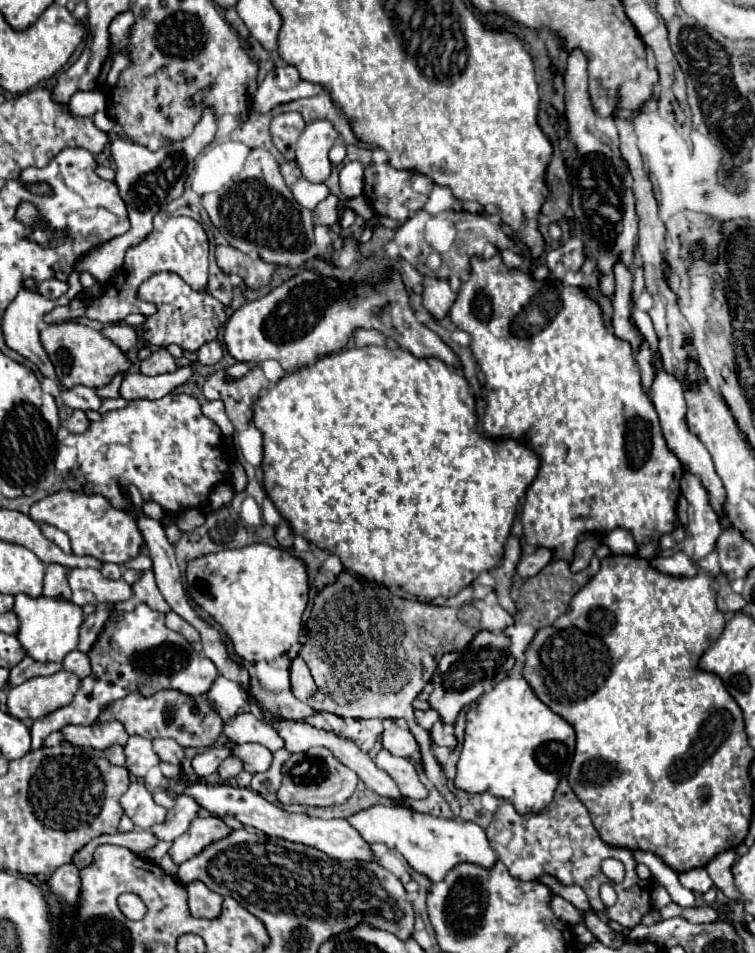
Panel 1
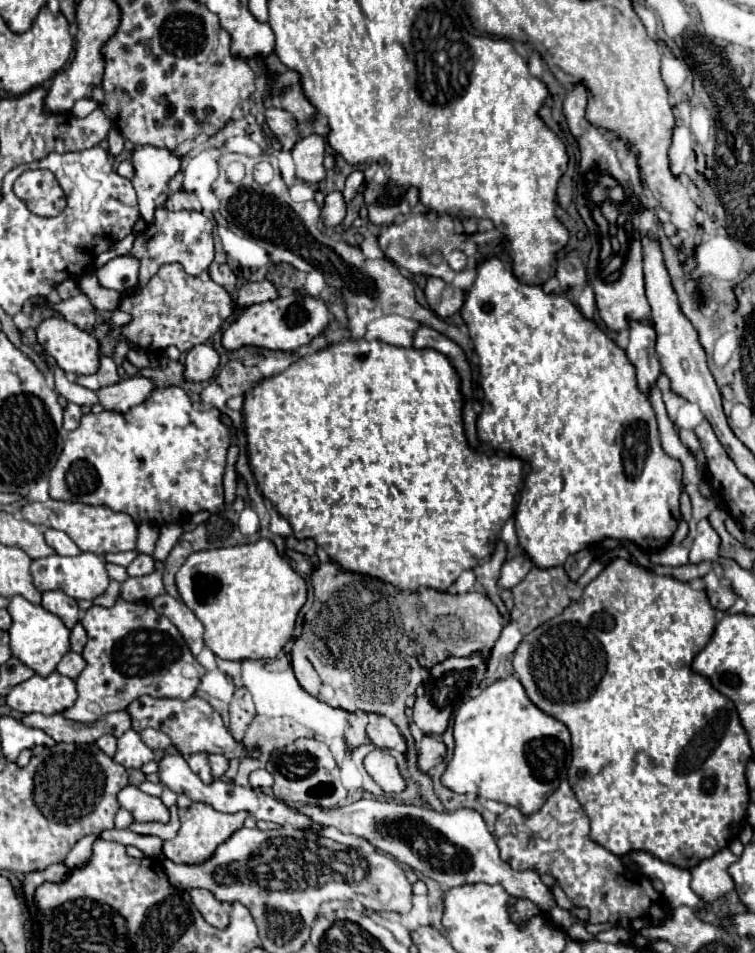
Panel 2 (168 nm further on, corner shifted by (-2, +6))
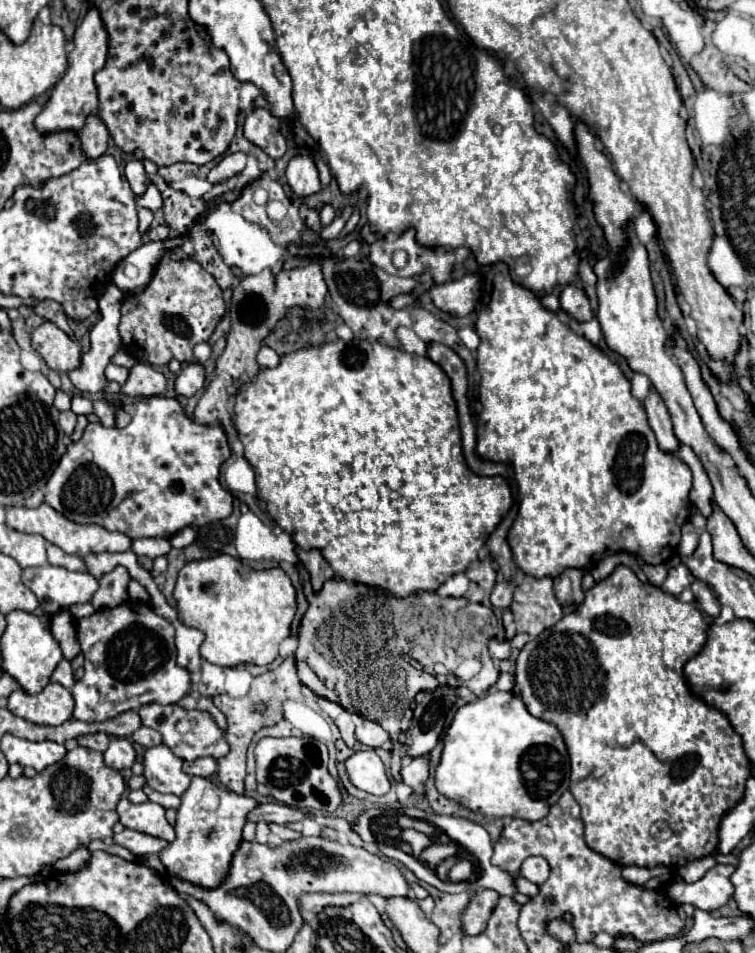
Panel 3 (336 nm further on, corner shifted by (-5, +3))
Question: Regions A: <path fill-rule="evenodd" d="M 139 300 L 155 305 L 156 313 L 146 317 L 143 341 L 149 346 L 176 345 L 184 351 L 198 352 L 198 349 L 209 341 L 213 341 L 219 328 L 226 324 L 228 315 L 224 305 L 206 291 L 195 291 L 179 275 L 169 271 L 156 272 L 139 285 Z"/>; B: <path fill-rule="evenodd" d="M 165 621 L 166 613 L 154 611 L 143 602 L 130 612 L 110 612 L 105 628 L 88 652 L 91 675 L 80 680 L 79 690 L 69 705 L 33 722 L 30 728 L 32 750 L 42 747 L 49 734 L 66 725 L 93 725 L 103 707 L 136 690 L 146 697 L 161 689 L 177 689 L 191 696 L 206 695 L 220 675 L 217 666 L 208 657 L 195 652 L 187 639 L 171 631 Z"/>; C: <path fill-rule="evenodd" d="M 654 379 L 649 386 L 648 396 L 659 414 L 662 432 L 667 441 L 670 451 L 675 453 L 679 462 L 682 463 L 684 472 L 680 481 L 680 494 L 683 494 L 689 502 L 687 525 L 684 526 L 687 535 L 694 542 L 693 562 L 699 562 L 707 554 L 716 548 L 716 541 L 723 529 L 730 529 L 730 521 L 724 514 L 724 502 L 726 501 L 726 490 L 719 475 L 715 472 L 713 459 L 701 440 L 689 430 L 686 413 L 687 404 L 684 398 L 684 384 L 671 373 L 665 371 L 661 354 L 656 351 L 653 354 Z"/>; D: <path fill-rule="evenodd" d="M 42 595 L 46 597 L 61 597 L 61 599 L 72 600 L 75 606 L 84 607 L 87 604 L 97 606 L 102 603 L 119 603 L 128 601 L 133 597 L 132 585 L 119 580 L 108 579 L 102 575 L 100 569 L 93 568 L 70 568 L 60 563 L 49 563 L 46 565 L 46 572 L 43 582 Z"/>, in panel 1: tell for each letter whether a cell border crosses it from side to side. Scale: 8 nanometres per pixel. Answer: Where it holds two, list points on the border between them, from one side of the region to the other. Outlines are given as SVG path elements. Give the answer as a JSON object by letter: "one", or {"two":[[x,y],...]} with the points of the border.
{"A":"one","B":"one","C":{"two":[[683,466],[698,478],[706,490],[710,507],[717,515],[719,524],[723,528]]},"D":{"two":[[70,568],[67,572],[67,582],[72,599]]}}

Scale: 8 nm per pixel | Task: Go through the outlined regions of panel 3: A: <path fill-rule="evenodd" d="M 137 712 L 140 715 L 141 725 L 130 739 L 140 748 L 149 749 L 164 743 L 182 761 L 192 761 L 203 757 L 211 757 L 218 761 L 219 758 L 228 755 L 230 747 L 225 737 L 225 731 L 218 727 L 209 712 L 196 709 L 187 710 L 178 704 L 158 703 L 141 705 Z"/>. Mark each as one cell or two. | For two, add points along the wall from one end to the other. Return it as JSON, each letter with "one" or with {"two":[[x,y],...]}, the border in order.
{"A":{"two":[[141,725],[147,725],[155,729],[163,742]]}}

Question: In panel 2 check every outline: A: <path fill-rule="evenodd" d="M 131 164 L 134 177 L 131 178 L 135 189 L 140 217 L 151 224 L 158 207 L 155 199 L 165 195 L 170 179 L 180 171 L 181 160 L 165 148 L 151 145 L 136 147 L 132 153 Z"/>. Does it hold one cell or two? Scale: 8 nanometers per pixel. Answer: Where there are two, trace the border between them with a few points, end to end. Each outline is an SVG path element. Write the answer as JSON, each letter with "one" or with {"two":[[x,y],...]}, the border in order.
{"A":"one"}

